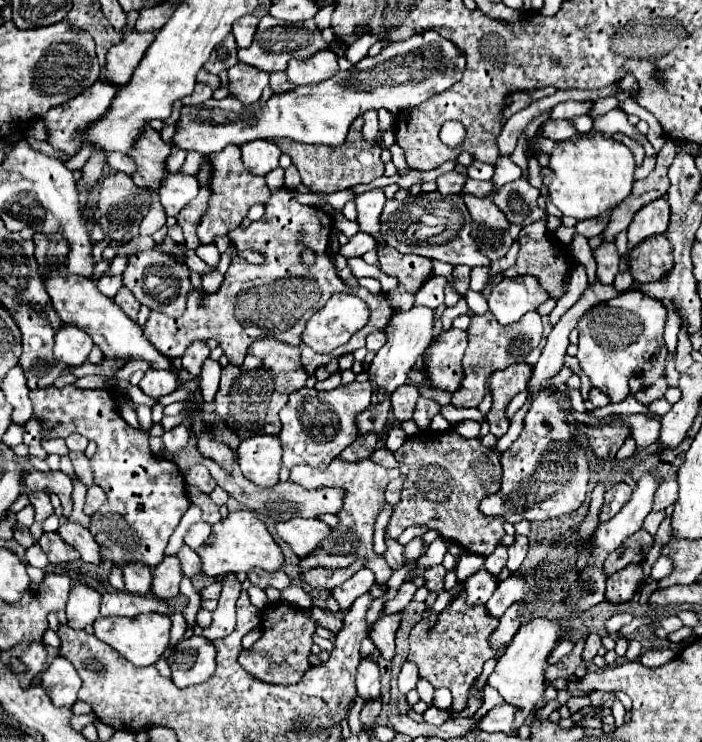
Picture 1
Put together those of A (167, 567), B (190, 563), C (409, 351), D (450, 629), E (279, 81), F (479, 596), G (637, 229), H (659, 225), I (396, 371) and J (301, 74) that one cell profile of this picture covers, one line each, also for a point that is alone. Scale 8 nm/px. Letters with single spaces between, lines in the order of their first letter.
A
B
C I
D
E
F
G H
J

